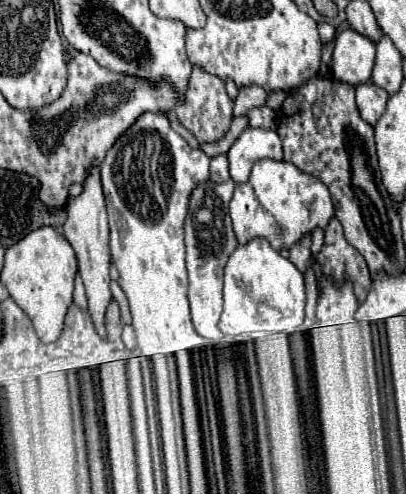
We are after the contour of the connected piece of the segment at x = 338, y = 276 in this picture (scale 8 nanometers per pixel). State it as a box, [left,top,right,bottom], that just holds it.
[318,219,372,301]

